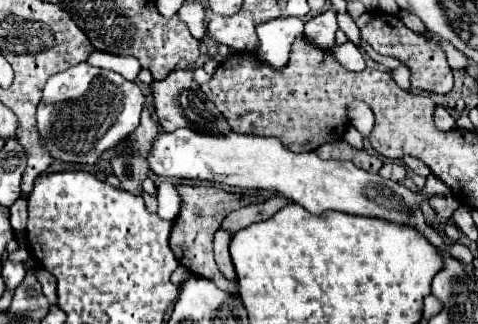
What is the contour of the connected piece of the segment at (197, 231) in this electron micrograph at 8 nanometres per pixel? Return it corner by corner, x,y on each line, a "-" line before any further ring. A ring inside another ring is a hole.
210,190
210,194
198,194
198,198
194,202
188,202
186,200
186,194
182,198
182,208
174,220
174,226
172,226
172,234
170,234
170,248
176,256
176,260
188,268
190,272
194,274
200,274
204,278
210,278
218,288
222,290
228,290
232,294
238,294
238,282
234,280
226,280
224,274
218,270
216,262
214,262
214,252
212,252
212,240
214,240
214,234
216,230
220,228
224,216
228,216
232,210
244,206
244,204
250,204
250,196
240,196
240,194
230,194
230,192
224,192
224,190

